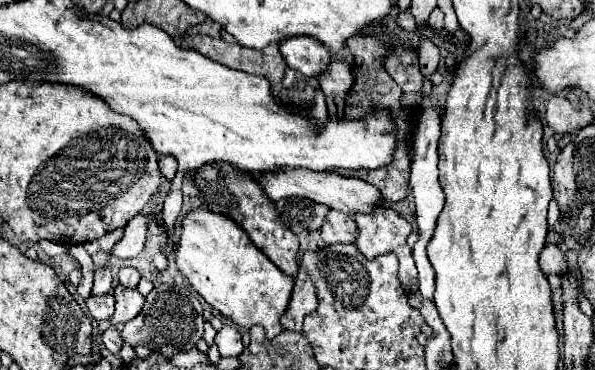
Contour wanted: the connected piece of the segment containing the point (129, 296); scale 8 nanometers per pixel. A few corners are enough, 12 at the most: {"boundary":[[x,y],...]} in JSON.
{"boundary":[[115,286],[115,314],[98,322],[102,333],[141,312],[145,300],[135,288]]}

